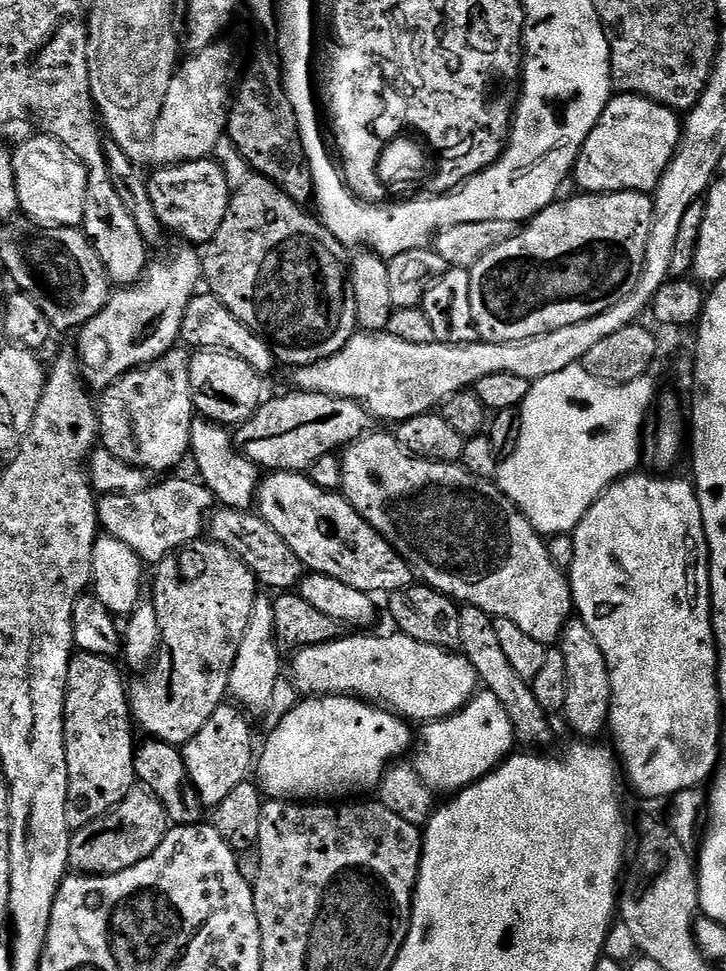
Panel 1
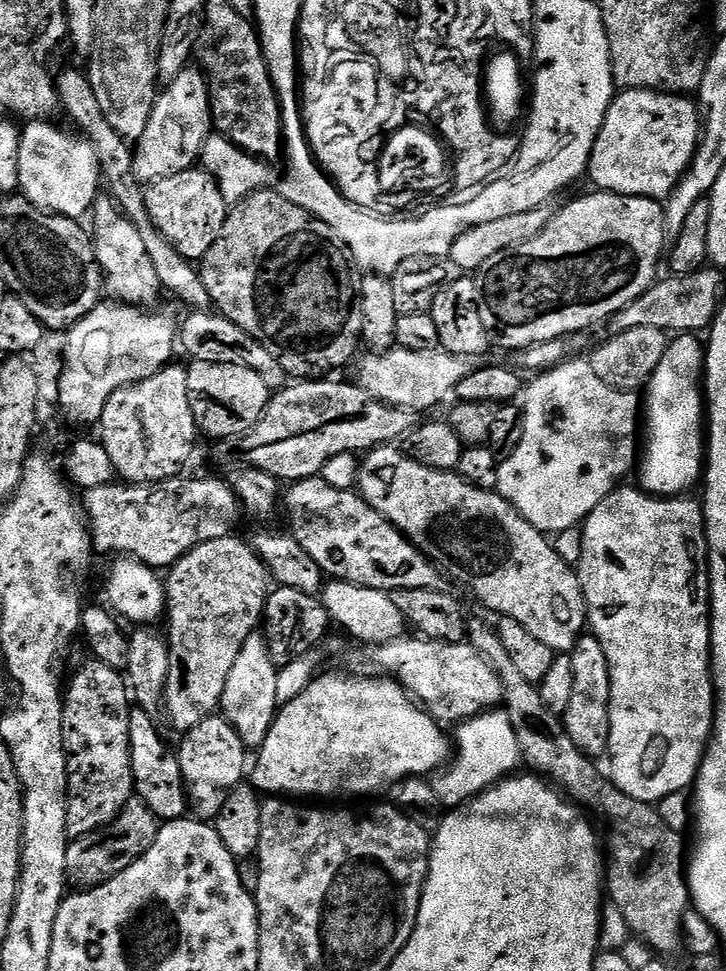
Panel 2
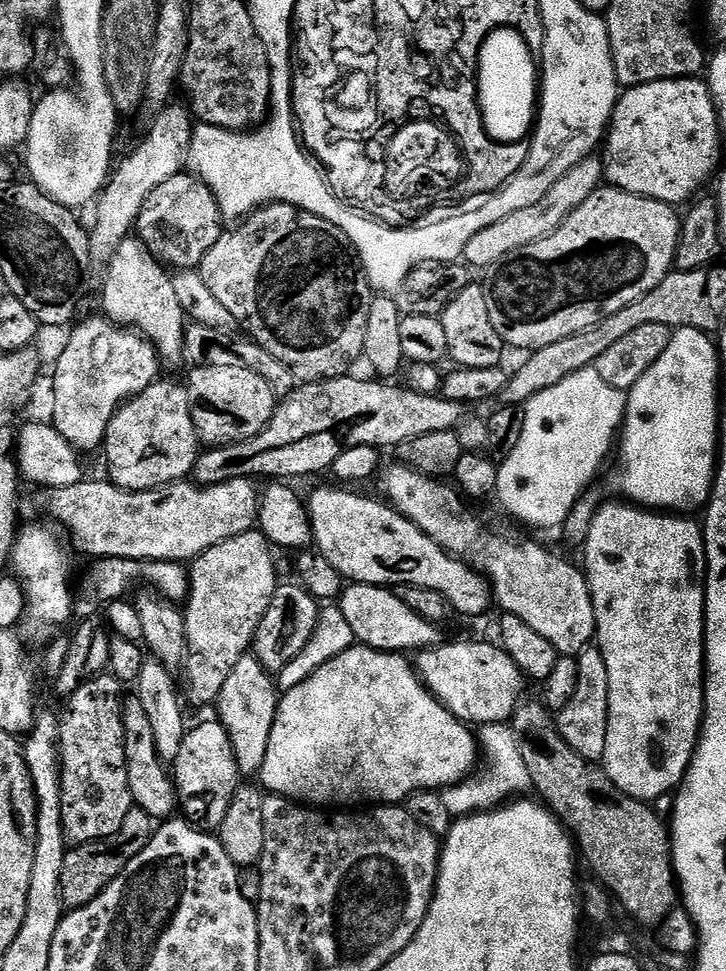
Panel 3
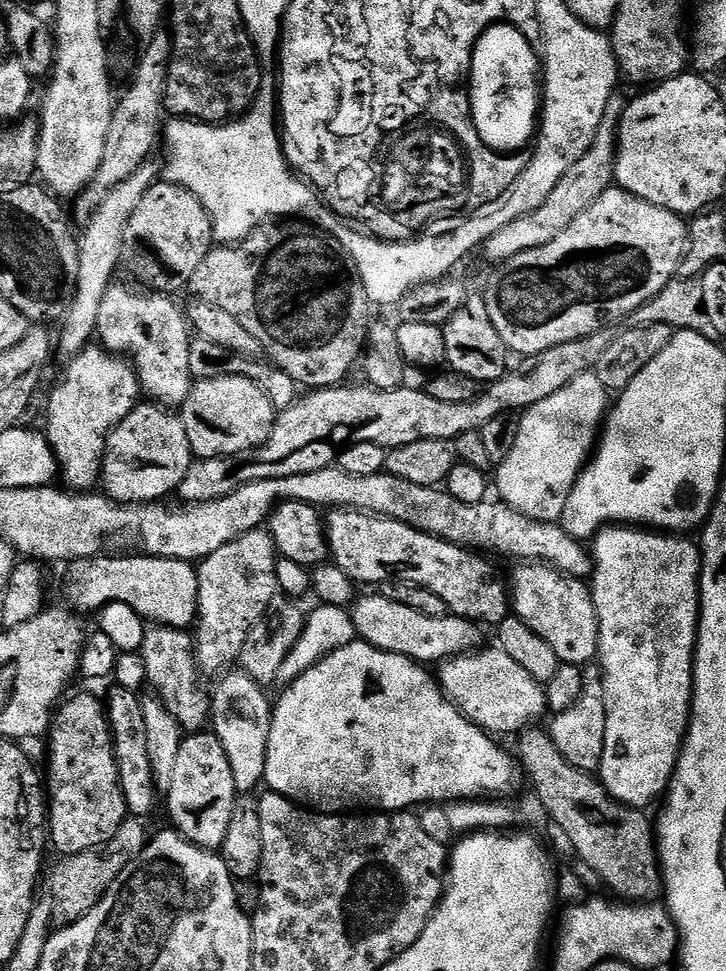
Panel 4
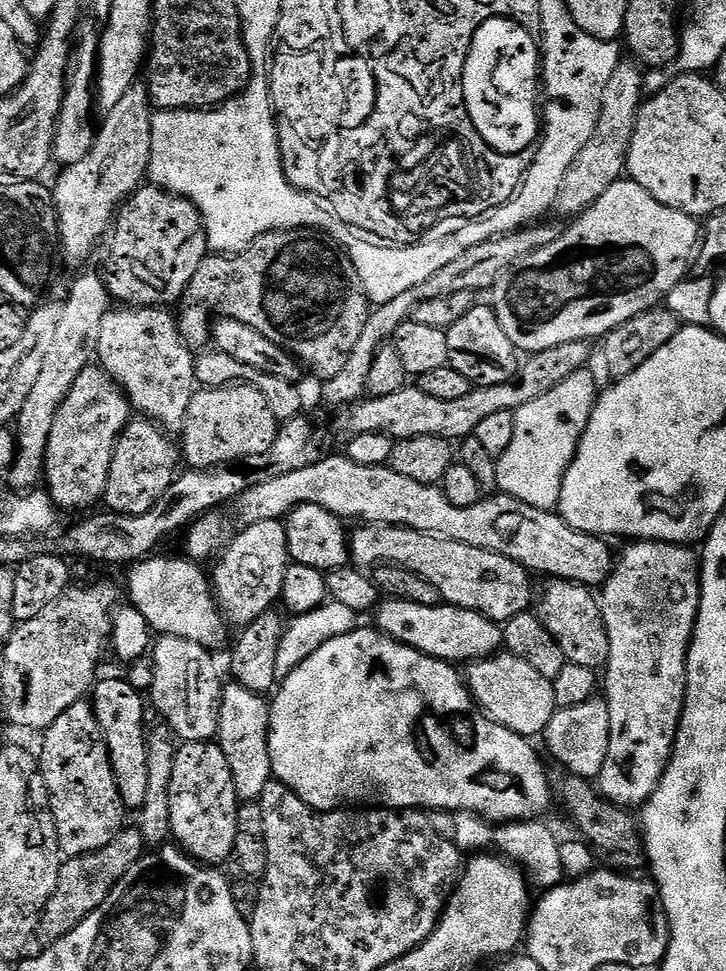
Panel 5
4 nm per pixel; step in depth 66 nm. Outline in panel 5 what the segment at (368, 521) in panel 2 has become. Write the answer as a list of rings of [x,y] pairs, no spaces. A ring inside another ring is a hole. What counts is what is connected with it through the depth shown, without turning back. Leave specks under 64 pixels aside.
[[[364,524],[357,528],[360,529],[357,532],[353,531],[350,536],[350,560],[355,567],[361,570],[375,570],[381,566],[405,568],[407,572],[413,572],[426,582],[430,582],[430,586],[434,586],[438,590],[443,603],[474,610],[497,622],[514,618],[533,607],[533,573],[502,554],[490,550],[478,550],[478,546],[466,546],[462,542],[454,542],[441,536],[431,536],[418,530],[399,528],[393,524]]]

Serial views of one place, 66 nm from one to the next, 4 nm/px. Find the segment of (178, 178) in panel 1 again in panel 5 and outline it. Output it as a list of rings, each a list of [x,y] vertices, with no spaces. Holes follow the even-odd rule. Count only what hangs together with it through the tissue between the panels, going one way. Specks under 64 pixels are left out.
[[[151,182],[137,188],[128,197],[114,222],[111,240],[112,245],[108,248],[108,272],[106,271],[108,294],[113,301],[133,308],[162,308],[183,300],[184,291],[190,286],[190,278],[194,278],[198,266],[202,266],[210,254],[204,215],[197,210],[194,202],[158,188]]]

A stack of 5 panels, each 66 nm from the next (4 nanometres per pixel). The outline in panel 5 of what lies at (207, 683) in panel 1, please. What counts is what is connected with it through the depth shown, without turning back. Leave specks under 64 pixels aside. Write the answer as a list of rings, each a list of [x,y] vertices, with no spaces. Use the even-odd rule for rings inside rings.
[[[267,520],[257,524],[249,524],[243,529],[245,532],[235,537],[215,561],[216,573],[211,573],[210,580],[214,585],[214,595],[220,605],[221,612],[233,625],[243,626],[253,624],[262,614],[273,611],[272,604],[281,599],[284,594],[284,579],[290,563],[286,530],[280,520]]]

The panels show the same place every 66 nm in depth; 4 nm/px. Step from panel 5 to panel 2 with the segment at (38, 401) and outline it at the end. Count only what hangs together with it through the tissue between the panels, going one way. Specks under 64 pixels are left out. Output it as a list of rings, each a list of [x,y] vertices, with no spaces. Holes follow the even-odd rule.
[[[189,66],[174,78],[174,82],[163,85],[162,91],[156,97],[156,105],[146,122],[146,130],[142,130],[142,138],[135,141],[132,153],[134,174],[142,182],[151,182],[170,178],[170,174],[182,174],[182,170],[193,167],[201,159],[204,144],[213,131],[212,107],[208,97],[208,77],[199,67]]]

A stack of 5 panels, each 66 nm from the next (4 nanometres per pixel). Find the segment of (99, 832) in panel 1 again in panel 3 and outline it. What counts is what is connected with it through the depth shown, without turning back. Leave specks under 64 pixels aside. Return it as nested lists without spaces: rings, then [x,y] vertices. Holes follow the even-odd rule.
[[[133,806],[130,814],[126,814],[126,822],[122,822],[122,830],[118,830],[118,834],[69,847],[62,862],[60,879],[60,900],[65,909],[81,908],[94,902],[94,898],[98,898],[98,894],[102,894],[102,890],[106,890],[106,886],[114,882],[114,878],[118,878],[122,870],[126,870],[129,862],[138,858],[142,850],[146,850],[146,846],[152,841],[153,831],[152,816],[146,814],[146,810]]]

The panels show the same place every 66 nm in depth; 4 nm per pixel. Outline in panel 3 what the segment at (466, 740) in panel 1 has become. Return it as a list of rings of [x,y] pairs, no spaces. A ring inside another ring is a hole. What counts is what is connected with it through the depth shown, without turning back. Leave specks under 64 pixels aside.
[[[511,723],[483,725],[478,732],[478,748],[482,753],[479,767],[459,784],[449,784],[440,792],[442,802],[448,804],[453,818],[489,811],[533,791],[530,770],[518,750],[518,738],[514,738]]]

